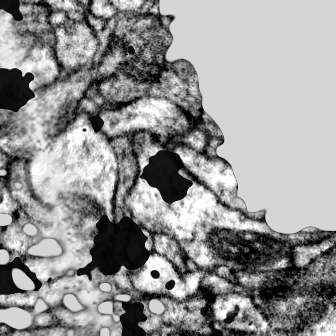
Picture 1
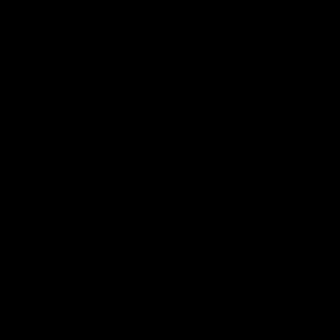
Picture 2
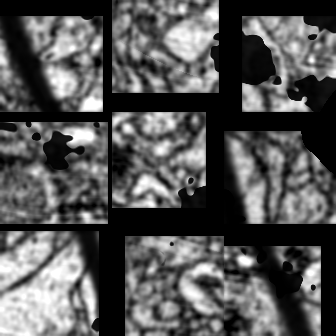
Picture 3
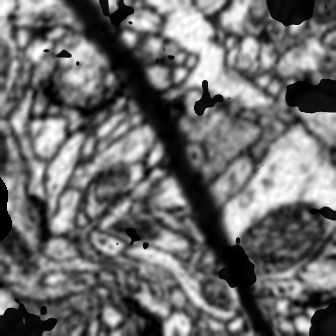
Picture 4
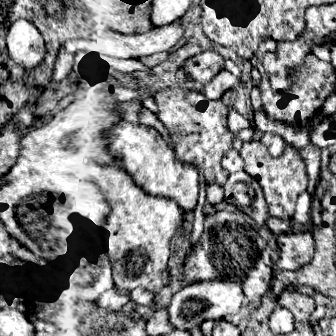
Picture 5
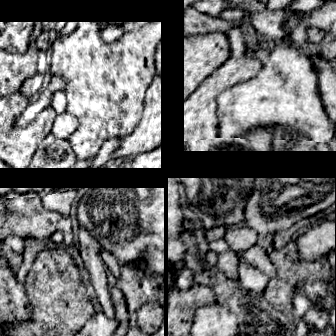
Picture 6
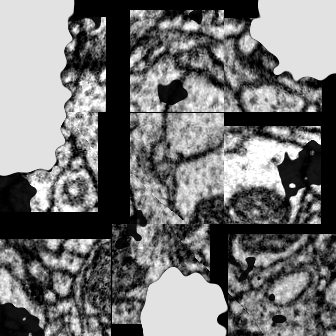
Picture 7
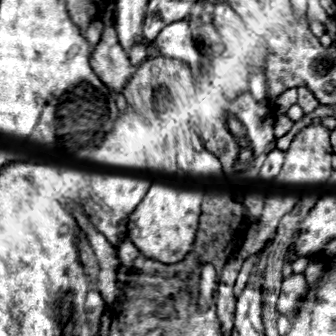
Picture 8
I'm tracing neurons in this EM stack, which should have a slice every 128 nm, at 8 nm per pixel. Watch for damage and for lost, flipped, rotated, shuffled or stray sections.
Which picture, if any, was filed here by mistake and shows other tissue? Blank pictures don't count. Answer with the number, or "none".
8

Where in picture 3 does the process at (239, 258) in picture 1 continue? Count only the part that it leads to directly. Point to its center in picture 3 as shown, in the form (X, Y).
(21, 324)

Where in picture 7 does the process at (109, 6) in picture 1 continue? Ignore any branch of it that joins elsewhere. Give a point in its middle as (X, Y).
(224, 53)

